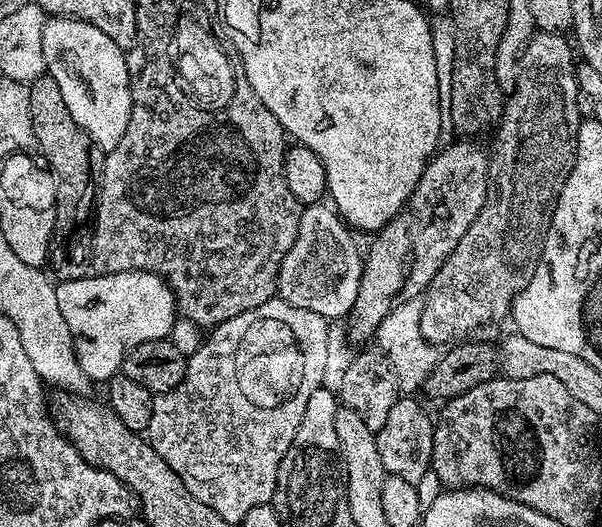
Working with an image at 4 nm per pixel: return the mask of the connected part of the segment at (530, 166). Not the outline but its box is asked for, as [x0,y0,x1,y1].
[421,32,584,344]

